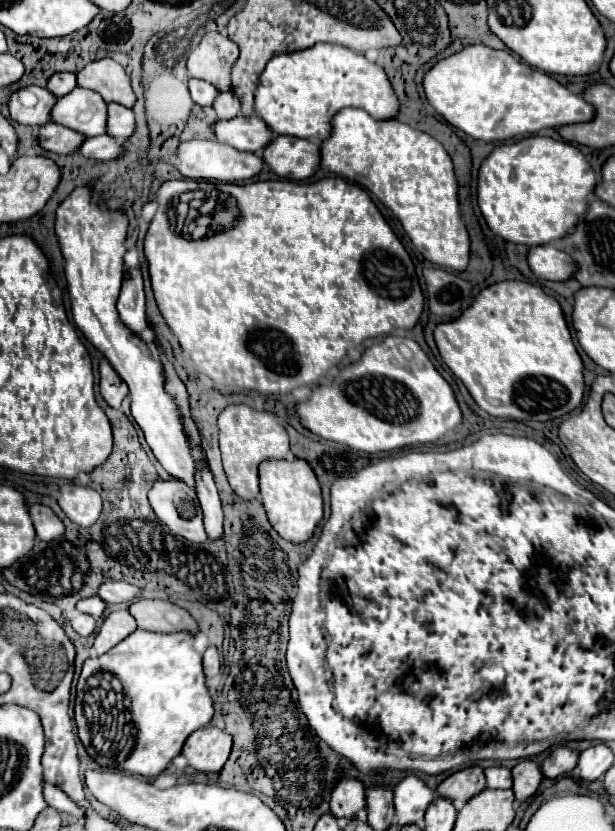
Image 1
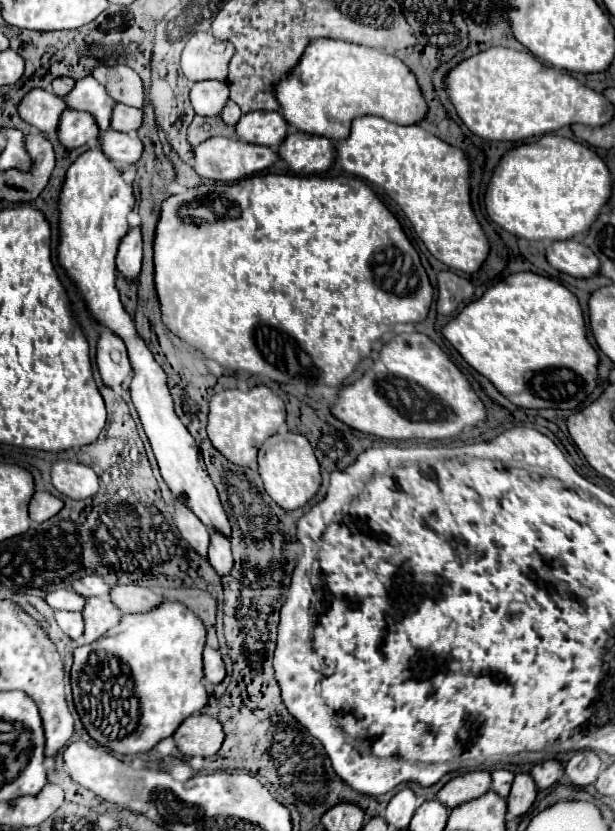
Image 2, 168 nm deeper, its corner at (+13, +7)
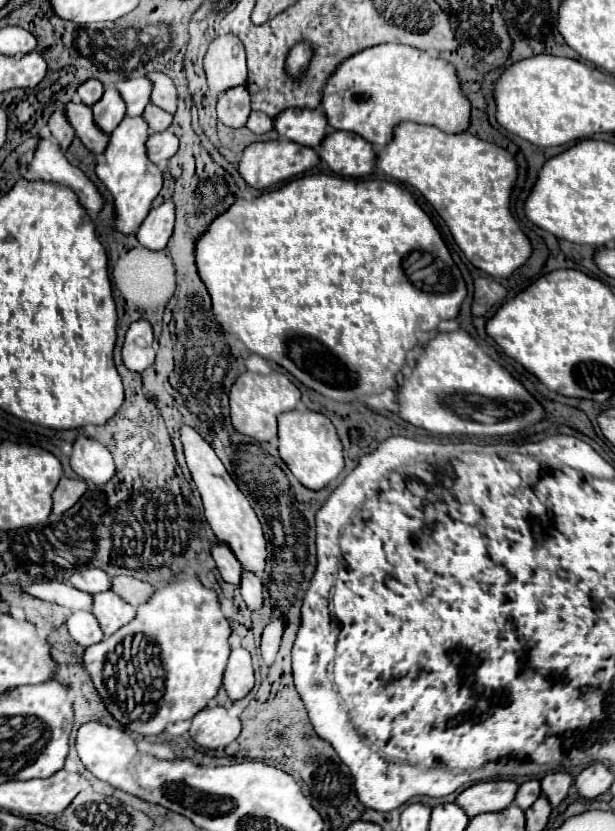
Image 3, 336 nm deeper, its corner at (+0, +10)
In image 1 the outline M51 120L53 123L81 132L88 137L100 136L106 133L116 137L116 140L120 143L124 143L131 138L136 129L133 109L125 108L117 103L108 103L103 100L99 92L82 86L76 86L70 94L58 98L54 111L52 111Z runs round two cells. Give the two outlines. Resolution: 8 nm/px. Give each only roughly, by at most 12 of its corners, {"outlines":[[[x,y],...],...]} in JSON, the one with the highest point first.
{"outlines":[[[76,86],[58,98],[53,123],[84,136],[107,133],[108,102]],[[108,103],[107,133],[124,143],[135,133],[133,109]]]}

